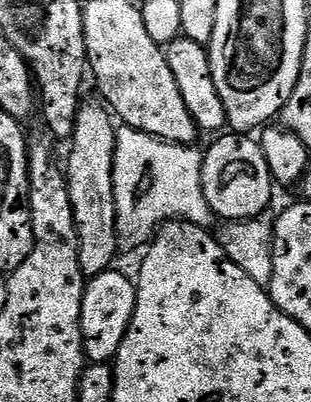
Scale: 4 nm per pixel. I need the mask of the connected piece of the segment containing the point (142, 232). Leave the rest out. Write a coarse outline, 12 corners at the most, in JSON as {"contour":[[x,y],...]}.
{"contour":[[117,127],[119,251],[215,221],[203,151]]}

